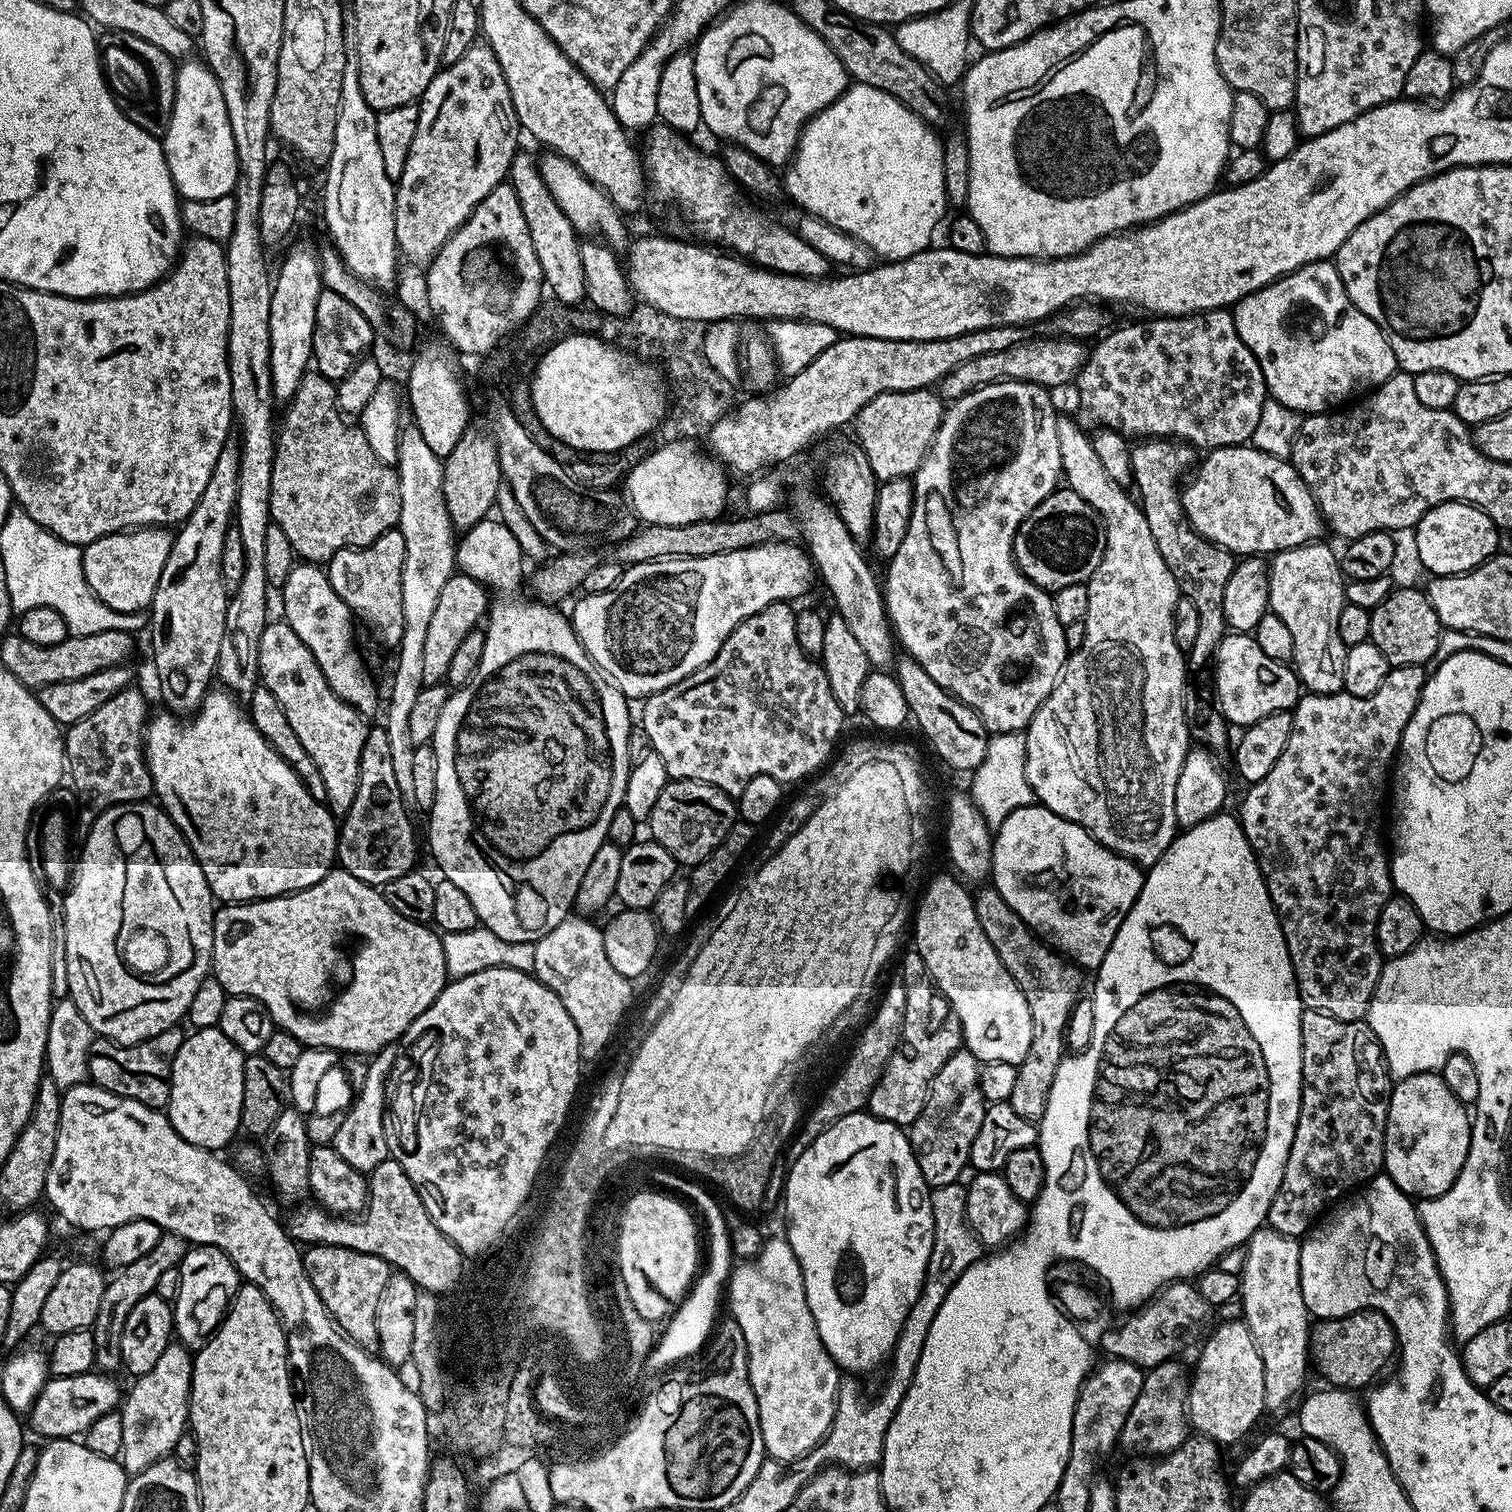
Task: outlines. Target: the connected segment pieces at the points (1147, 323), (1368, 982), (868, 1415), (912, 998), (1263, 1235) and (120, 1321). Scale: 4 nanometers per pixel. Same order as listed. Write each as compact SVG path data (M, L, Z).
M1216 308L1212 312L1197 312L1190 316L1144 318L1141 324L1128 324L1125 328L1114 328L1107 334L1101 335L1091 345L1093 348L1090 348L1087 353L1084 365L1080 368L1080 372L1076 375L1074 381L1074 389L1076 388L1077 394L1080 395L1081 417L1079 416L1079 419L1085 425L1096 424L1095 426L1109 428L1129 438L1175 438L1185 440L1197 450L1225 448L1235 444L1244 446L1251 441L1252 435L1257 429L1258 420L1262 415L1263 404L1268 396L1268 388L1264 384L1264 375L1260 369L1260 363L1254 358L1254 354L1248 349L1246 342L1242 342L1242 338L1238 334L1236 318L1231 311Z
M1423 664L1410 666L1389 667L1386 678L1378 690L1369 696L1355 696L1349 692L1335 692L1323 696L1317 692L1301 695L1296 701L1295 708L1291 709L1292 733L1290 742L1286 742L1286 750L1282 750L1282 758L1274 765L1274 770L1266 774L1258 783L1251 785L1244 796L1244 805L1238 811L1238 819L1244 826L1244 833L1252 847L1252 853L1260 867L1262 878L1268 887L1268 893L1282 926L1282 934L1286 938L1286 946L1290 954L1292 969L1296 975L1296 985L1300 991L1300 1002L1304 1008L1312 1008L1316 1012L1325 1012L1339 1020L1364 1020L1368 1015L1368 1003L1376 989L1380 977L1382 957L1380 947L1376 941L1378 930L1378 914L1382 914L1382 906L1394 895L1392 887L1392 869L1390 867L1390 852L1386 847L1386 800L1384 804L1384 791L1388 788L1388 771L1393 771L1394 761L1400 751L1400 743L1404 737L1406 726L1410 718L1414 718L1414 710L1420 701L1424 689L1426 668Z
M957 1182L950 1186L938 1186L930 1192L930 1210L934 1214L934 1242L930 1250L930 1262L926 1266L924 1285L914 1302L908 1308L906 1322L892 1348L887 1361L888 1377L880 1388L880 1393L873 1400L855 1384L855 1379L844 1378L840 1381L840 1395L836 1398L836 1416L832 1419L830 1430L824 1439L836 1445L835 1463L849 1470L872 1468L879 1465L884 1457L886 1430L890 1430L890 1422L902 1406L902 1398L906 1398L910 1382L914 1378L914 1370L918 1366L918 1358L922 1358L922 1346L926 1342L926 1334L930 1334L930 1322L934 1322L934 1314L946 1302L946 1294L958 1282L958 1278L975 1260L981 1259L982 1245L972 1232L966 1218L967 1187Z
M938 990L931 991L909 991L900 1047L886 1062L866 1105L872 1115L891 1124L910 1126L915 1122L918 1114L922 1114L934 1074L942 1070L950 1054L962 1048L964 1035L950 1002Z
M1267 1226L1261 1227L1248 1240L1246 1266L1239 1275L1238 1300L1244 1303L1242 1319L1262 1358L1264 1406L1269 1413L1282 1411L1296 1395L1299 1397L1305 1391L1304 1379L1308 1376L1308 1368L1310 1372L1310 1323L1300 1277L1300 1246L1301 1241L1297 1237L1278 1234L1278 1230Z
M164 1232L158 1238L154 1250L150 1254L142 1254L134 1262L130 1262L125 1268L119 1269L116 1276L107 1281L102 1294L102 1303L98 1305L98 1318L92 1323L91 1330L94 1334L94 1354L96 1355L96 1368L105 1374L115 1373L115 1368L121 1367L120 1355L122 1354L122 1326L130 1315L130 1310L142 1298L153 1295L158 1286L158 1280L166 1271L175 1269L181 1258L187 1254L189 1243L173 1232Z

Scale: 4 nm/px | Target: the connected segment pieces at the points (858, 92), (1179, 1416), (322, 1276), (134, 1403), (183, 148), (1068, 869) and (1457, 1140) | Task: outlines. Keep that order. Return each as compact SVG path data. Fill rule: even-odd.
M853 83L829 108L812 117L800 133L796 151L782 179L789 197L808 204L807 211L850 234L885 261L905 260L933 243L932 231L946 213L942 186L942 140L898 98L874 86Z
M1173 1358L1158 1366L1147 1369L1142 1382L1142 1394L1138 1394L1138 1402L1134 1402L1130 1414L1126 1414L1126 1422L1120 1431L1119 1447L1133 1452L1136 1458L1159 1458L1167 1456L1190 1436L1190 1421L1188 1418L1188 1385L1190 1383L1189 1369L1179 1364L1179 1359Z
M314 1244L304 1252L304 1268L310 1282L314 1282L314 1290L318 1290L318 1298L322 1298L326 1310L336 1319L336 1325L356 1344L369 1350L375 1349L378 1297L382 1295L390 1275L387 1262L358 1250L339 1248L333 1244Z
M170 1343L158 1358L157 1365L137 1377L129 1394L127 1391L120 1407L123 1446L120 1461L128 1475L136 1475L167 1457L175 1449L181 1434L187 1431L193 1359L191 1351L184 1344Z
M189 59L176 69L174 106L162 135L172 185L184 200L209 200L233 195L240 173L220 81L207 63L197 60Z
M1029 806L1014 810L1006 818L1006 822L1002 822L1002 826L995 829L994 832L994 839L992 841L992 874L990 880L998 890L998 894L1002 894L1002 898L1006 898L1010 910L1014 910L1014 914L1018 914L1018 918L1022 918L1022 922L1026 922L1029 928L1045 944L1051 946L1055 951L1067 957L1071 963L1084 970L1087 970L1087 968L1092 968L1091 970L1099 969L1100 963L1106 958L1106 954L1110 950L1110 946L1114 942L1114 938L1118 934L1122 922L1126 918L1126 914L1132 909L1134 902L1138 898L1138 894L1142 890L1144 877L1145 873L1142 871L1141 865L1137 864L1136 861L1127 860L1126 857L1120 856L1117 852L1112 852L1106 846L1098 843L1082 826L1078 826L1058 814L1054 814L1049 808L1043 806Z
M1419 1072L1403 1077L1397 1084L1388 1097L1383 1171L1407 1196L1440 1196L1450 1190L1468 1157L1472 1141L1469 1109L1450 1094L1443 1075Z

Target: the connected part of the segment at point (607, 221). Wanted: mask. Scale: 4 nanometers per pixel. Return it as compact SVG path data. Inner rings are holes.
M555 154L544 155L548 156L539 157L542 178L546 186L550 186L550 194L554 194L558 206L562 206L566 218L570 218L577 233L599 238L613 250L620 250L620 247L623 249L629 243L630 235L628 236L628 228L624 225L625 217L612 205L612 199L608 197L608 193L586 179L578 170L578 166L574 166L566 158Z

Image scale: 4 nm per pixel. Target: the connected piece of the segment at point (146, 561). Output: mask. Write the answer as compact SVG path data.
M153 526L106 534L83 545L84 577L90 590L114 610L143 613L152 603L158 578L162 578L162 566L170 558L172 538L167 527Z

